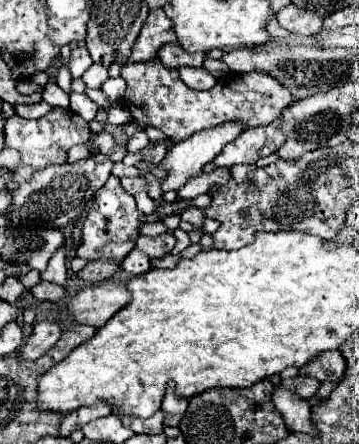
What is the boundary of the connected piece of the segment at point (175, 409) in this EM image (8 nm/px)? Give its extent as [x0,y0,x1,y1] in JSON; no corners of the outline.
[162,386,188,426]

